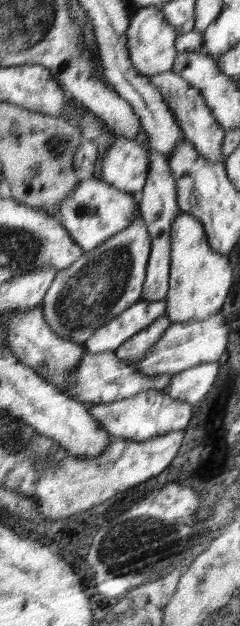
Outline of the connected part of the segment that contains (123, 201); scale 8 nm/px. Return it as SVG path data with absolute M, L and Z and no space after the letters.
M84 177L69 197L62 200L52 216L68 230L83 252L100 247L107 239L124 232L134 222L138 211L138 195L120 190L103 179Z

